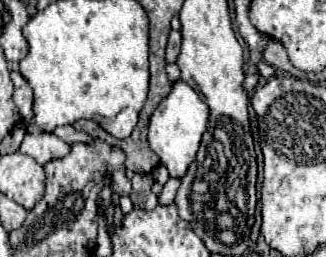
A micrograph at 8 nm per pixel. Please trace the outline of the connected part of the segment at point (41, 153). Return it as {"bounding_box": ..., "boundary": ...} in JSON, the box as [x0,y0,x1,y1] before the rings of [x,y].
{"bounding_box":[20,132,70,164],"boundary":[[[26,132],[20,148],[22,154],[32,156],[38,164],[46,164],[48,160],[62,158],[70,152],[70,146],[60,140],[56,134],[46,134],[46,132]]]}

